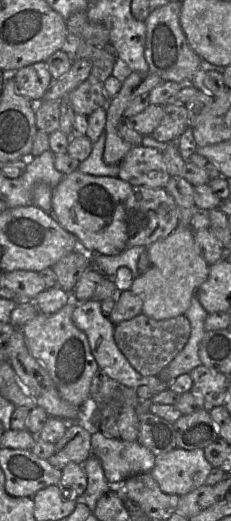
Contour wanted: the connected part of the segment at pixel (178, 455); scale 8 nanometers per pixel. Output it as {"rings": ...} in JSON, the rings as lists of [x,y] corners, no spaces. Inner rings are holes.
{"rings":[[[175,448],[162,456],[156,456],[151,475],[165,494],[183,496],[205,485],[206,479],[213,469],[207,461],[203,449],[185,450]]]}

